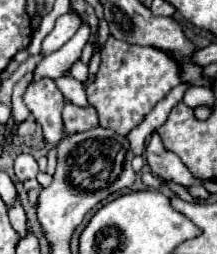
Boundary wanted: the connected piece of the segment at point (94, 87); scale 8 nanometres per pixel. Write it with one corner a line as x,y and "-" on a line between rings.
109,36
101,50
99,72
87,86
87,100
97,110
103,128
127,136
177,84
181,84
179,66
167,52
149,46
131,46

